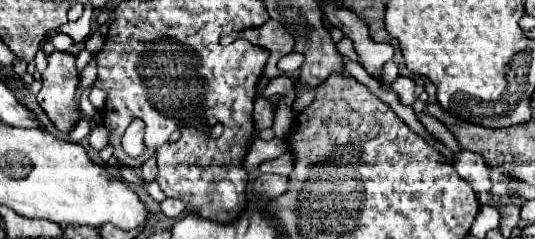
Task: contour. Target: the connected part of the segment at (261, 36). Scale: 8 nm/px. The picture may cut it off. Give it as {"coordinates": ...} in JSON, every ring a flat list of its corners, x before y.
{"coordinates":[[274,19,266,21,262,27,254,27,254,29,246,29,244,39,248,39,250,43,258,45,258,47,266,47,270,51,270,61,266,65,266,77,272,79,278,75,276,69,276,61,284,55,288,55,294,47,294,37]]}

